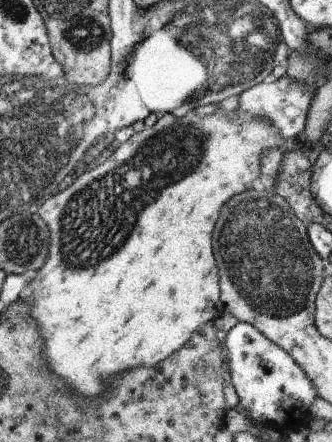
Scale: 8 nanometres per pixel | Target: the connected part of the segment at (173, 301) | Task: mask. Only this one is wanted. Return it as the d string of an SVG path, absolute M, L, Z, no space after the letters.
M234 108L232 112L215 110L208 115L198 115L192 110L185 112L184 116L175 117L165 113L149 127L144 127L140 132L133 133L126 142L115 144L114 150L104 162L90 170L79 169L79 174L74 177L72 184L64 188L62 192L50 196L48 200L36 200L37 213L46 223L49 230L48 254L44 264L36 272L36 276L26 284L23 295L19 299L27 297L32 300L30 304L30 316L38 326L38 334L42 336L44 348L42 356L46 360L46 368L60 376L74 394L78 396L98 396L102 392L104 382L120 372L126 372L130 368L138 366L150 366L158 364L168 358L170 354L178 350L186 341L206 322L214 321L221 312L219 308L219 278L216 274L216 264L210 250L210 232L212 224L218 216L220 204L224 204L230 196L246 192L252 189L252 181L260 174L260 156L268 150L284 151L290 145L284 140L268 120L254 118L240 108Z

